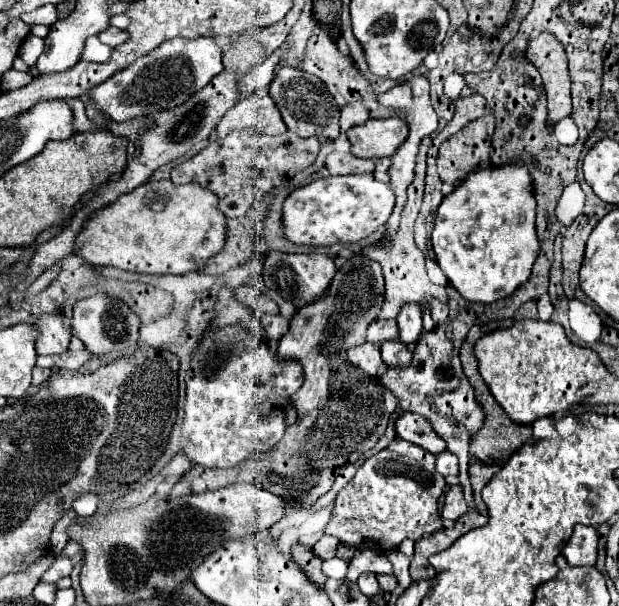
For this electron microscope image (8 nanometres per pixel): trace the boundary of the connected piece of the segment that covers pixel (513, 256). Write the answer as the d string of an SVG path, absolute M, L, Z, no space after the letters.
M518 160L470 172L438 206L432 248L450 284L470 302L496 302L522 286L540 252L534 186L526 164Z

